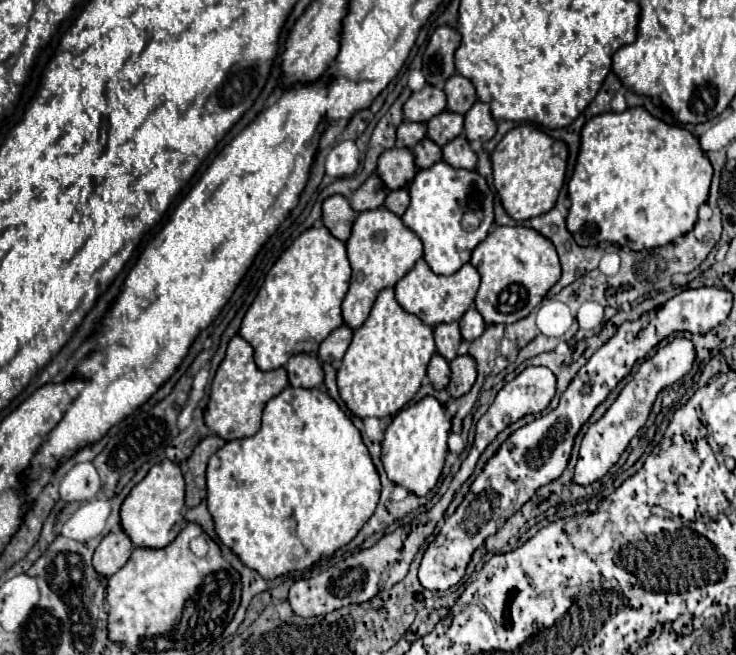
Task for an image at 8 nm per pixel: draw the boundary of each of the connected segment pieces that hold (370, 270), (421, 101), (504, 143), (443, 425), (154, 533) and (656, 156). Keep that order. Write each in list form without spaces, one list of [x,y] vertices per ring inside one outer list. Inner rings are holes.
[[[382,206],[368,212],[360,212],[356,216],[352,236],[346,240],[346,248],[352,264],[352,280],[342,304],[342,316],[350,328],[358,328],[368,318],[378,292],[388,286],[394,286],[424,256],[424,244],[416,236],[416,232],[412,232],[402,222],[400,216],[388,212],[388,208]]]
[[[426,86],[420,92],[414,92],[404,104],[404,118],[412,122],[428,122],[432,116],[446,110],[446,96],[442,88]]]
[[[520,124],[512,128],[492,152],[494,186],[514,220],[528,220],[548,212],[564,186],[568,170],[568,144],[550,138],[534,124]]]
[[[424,396],[416,404],[400,410],[392,424],[386,428],[382,440],[382,462],[388,478],[394,484],[406,486],[418,496],[426,496],[438,482],[444,460],[448,454],[448,436],[452,430],[452,420],[446,414],[446,408],[434,398]]]
[[[162,460],[160,464],[150,468],[146,478],[132,488],[132,492],[128,494],[120,510],[122,528],[130,536],[134,546],[164,548],[178,536],[178,532],[184,526],[184,516],[182,516],[184,506],[186,506],[184,492],[186,492],[186,484],[184,484],[184,476],[178,464],[170,460]]]
[[[644,106],[628,108],[624,112],[598,114],[582,128],[578,162],[572,180],[568,182],[568,198],[572,202],[568,230],[580,246],[596,246],[606,240],[632,250],[666,246],[694,228],[698,220],[698,206],[708,200],[712,176],[712,162],[690,130],[654,118]]]

